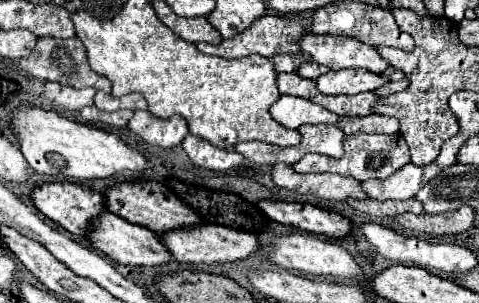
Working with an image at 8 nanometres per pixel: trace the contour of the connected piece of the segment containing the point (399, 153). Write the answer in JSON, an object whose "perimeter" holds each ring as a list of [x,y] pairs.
{"perimeter":[[[352,133],[344,137],[344,155],[334,159],[334,157],[324,157],[324,155],[304,155],[298,163],[294,163],[296,173],[338,173],[338,175],[348,175],[358,181],[366,179],[384,179],[392,175],[396,169],[406,165],[410,161],[410,151],[408,145],[404,143],[402,135],[378,135],[378,133]]]}

